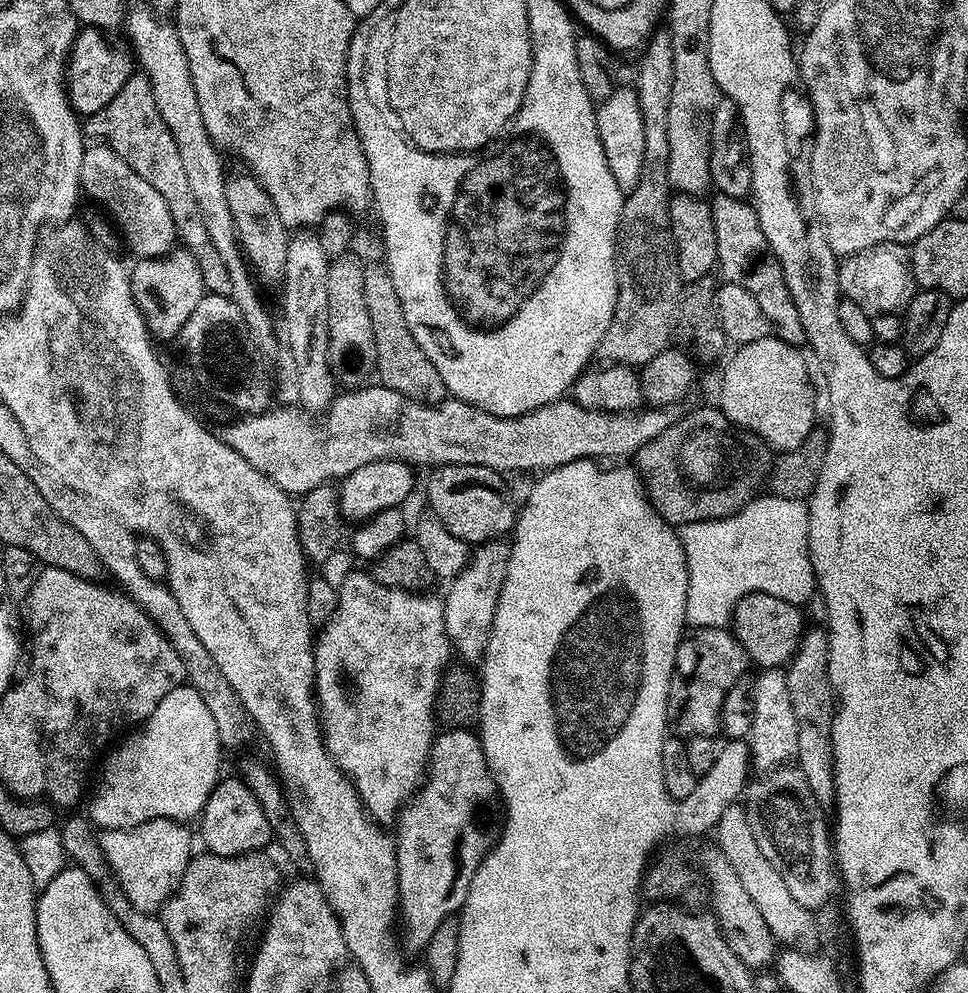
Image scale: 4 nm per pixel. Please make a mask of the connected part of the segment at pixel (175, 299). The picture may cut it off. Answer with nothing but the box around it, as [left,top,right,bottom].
[130,246,206,341]

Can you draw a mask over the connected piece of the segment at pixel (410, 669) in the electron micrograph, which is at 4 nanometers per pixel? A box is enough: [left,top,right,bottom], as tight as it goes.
[314,570,454,826]

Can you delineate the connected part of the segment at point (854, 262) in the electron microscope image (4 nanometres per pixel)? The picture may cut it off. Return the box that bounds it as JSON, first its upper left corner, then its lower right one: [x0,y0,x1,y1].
[839,244,918,317]

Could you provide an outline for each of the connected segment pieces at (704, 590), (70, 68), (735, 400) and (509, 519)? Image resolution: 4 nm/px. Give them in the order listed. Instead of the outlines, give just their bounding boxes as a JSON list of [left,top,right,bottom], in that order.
[[679,494,817,628],[66,27,134,118],[720,334,817,453],[428,464,518,546]]

